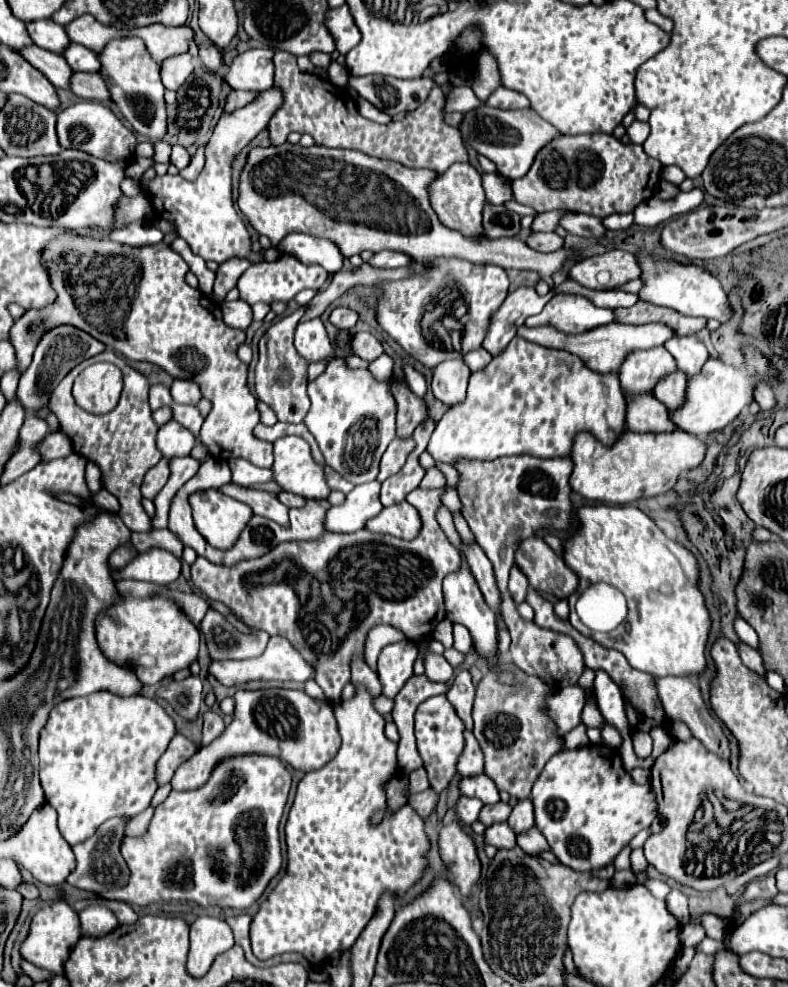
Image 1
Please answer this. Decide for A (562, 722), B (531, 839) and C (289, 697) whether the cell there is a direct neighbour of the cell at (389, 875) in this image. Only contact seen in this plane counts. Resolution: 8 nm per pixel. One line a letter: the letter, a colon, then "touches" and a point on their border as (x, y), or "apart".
A: apart
B: apart
C: touches (338, 748)

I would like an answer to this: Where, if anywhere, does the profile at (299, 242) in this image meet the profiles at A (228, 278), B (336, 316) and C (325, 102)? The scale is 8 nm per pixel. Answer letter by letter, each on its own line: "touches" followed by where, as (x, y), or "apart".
A: apart
B: apart
C: apart

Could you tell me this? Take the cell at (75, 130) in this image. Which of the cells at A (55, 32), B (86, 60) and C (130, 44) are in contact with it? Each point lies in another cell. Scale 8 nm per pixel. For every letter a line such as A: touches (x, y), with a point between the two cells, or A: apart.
A: apart
B: apart
C: touches (124, 121)

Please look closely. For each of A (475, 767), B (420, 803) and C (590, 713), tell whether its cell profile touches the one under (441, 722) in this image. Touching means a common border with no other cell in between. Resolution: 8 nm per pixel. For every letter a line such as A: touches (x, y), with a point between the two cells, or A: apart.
A: touches (461, 751)
B: touches (434, 790)
C: apart

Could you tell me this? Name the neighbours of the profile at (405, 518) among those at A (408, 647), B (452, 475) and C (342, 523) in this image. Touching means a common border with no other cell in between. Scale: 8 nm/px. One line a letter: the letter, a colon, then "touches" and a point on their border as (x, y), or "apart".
A: apart
B: apart
C: touches (373, 517)

